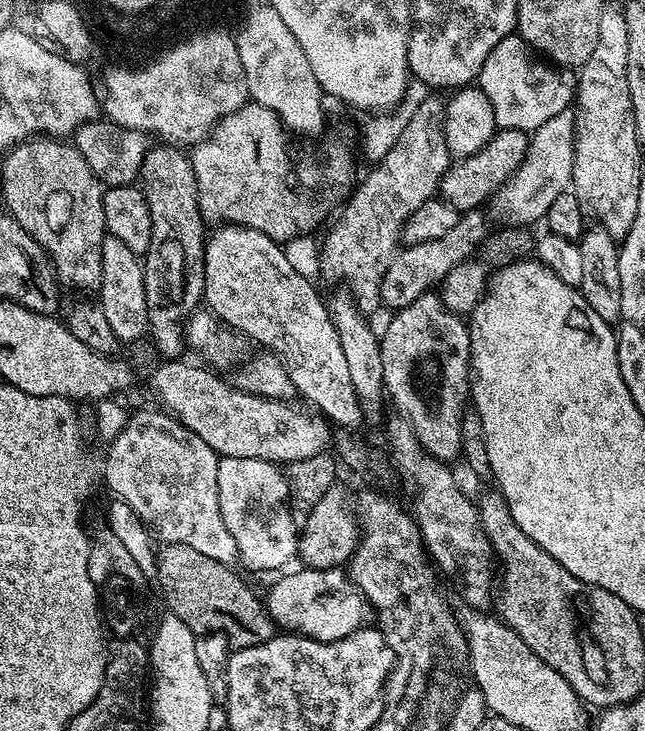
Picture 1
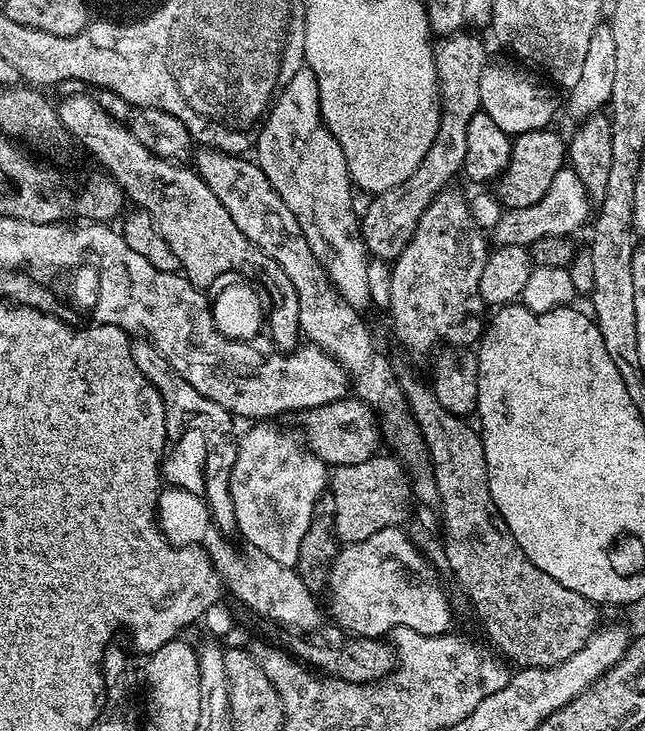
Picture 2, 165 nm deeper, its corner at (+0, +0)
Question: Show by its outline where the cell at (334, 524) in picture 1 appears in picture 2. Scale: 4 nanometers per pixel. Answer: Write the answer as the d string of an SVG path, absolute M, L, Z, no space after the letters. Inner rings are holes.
M377 454L366 462L336 468L330 476L330 495L334 498L334 526L341 545L362 542L378 530L403 525L408 507L414 504L409 473L395 455Z

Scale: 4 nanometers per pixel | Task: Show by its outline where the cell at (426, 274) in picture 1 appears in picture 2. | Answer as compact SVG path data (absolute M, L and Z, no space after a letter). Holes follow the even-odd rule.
M565 166L561 168L559 176L554 178L550 190L546 190L541 201L534 202L534 206L510 208L504 212L498 226L490 230L491 243L496 246L529 246L547 235L571 237L584 223L584 227L589 223L588 204L590 205L590 197L586 186L582 186L582 178L578 178L572 167Z

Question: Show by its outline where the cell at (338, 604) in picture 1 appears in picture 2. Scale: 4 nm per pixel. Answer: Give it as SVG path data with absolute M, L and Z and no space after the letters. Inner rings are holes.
M400 526L378 530L378 534L370 534L370 538L362 538L362 542L345 544L337 551L326 589L328 608L336 619L333 620L335 627L343 628L353 636L373 638L387 637L398 626L418 630L418 634L427 636L442 636L451 629L448 627L452 624L452 604L440 585L440 576L436 573L439 571L404 530Z

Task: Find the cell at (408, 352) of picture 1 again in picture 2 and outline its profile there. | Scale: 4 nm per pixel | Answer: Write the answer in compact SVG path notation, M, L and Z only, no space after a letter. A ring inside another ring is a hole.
M445 190L439 192L430 202L430 206L426 206L426 210L422 214L422 218L418 222L418 226L414 230L414 234L410 238L410 242L406 246L406 250L402 250L402 254L391 265L392 281L390 289L390 302L387 311L392 312L392 324L396 327L396 336L409 348L412 352L428 352L435 344L448 344L444 346L472 346L479 341L484 335L486 327L486 316L484 320L484 311L486 305L482 294L480 293L480 283L482 282L482 270L488 261L488 253L490 251L490 240L486 235L485 229L479 228L474 222L474 218L470 214L470 206L466 196L460 192L452 192L453 190Z

